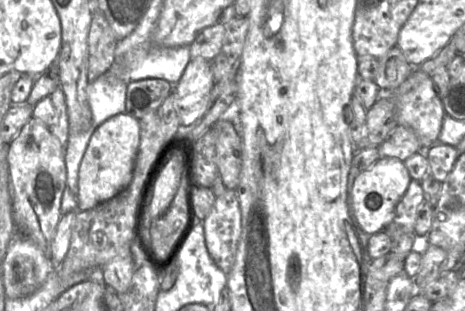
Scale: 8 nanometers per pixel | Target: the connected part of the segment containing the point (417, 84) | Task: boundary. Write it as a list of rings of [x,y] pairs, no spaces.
[[[414,68],[412,73],[410,74],[410,76],[401,85],[399,85],[398,87],[396,87],[394,89],[381,89],[381,90],[389,90],[393,96],[393,99],[394,99],[395,104],[396,104],[396,121],[397,121],[397,124],[411,128],[418,136],[419,141],[420,141],[420,143],[424,149],[429,148],[430,146],[432,146],[433,144],[435,144],[439,141],[439,134],[441,131],[443,117],[444,117],[444,105],[443,105],[441,98],[438,96],[438,94],[436,93],[436,91],[434,89],[434,83],[433,83],[433,80],[429,74],[423,72],[419,68]]]

